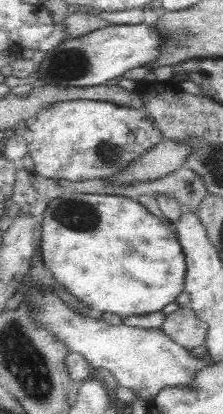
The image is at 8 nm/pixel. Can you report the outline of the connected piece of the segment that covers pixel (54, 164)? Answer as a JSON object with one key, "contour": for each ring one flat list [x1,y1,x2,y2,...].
{"contour":[[72,100,61,101,43,107,26,119,27,133,22,133,27,153,34,163,34,170,47,179,68,182,89,181,109,177,115,171,127,167,135,157,143,155,151,145,159,143,163,134,154,119,139,105,121,106,107,101]]}

